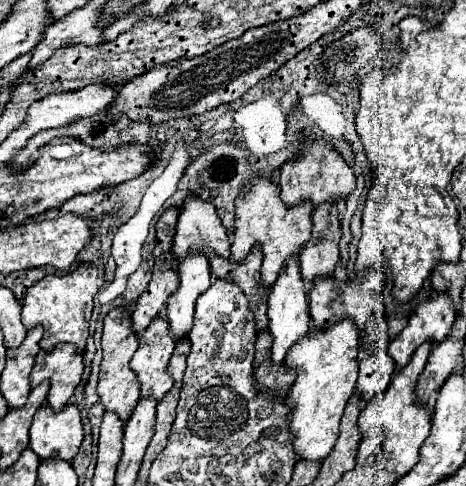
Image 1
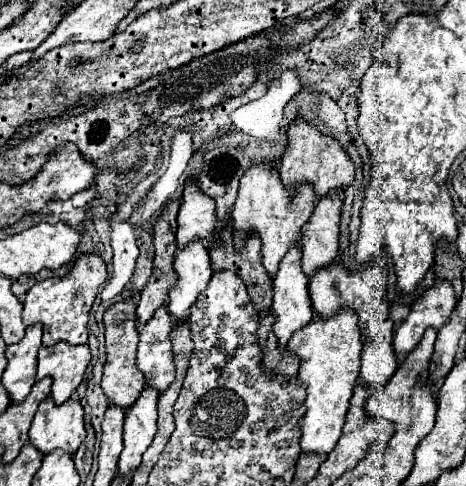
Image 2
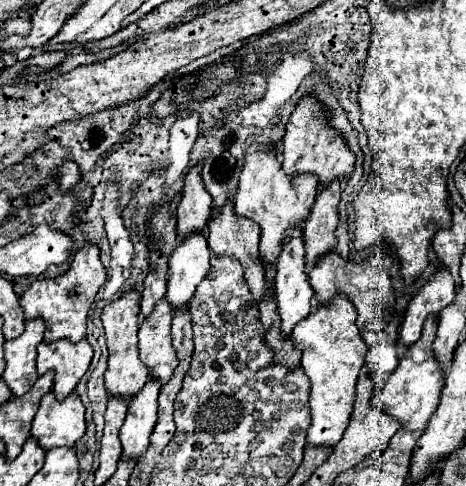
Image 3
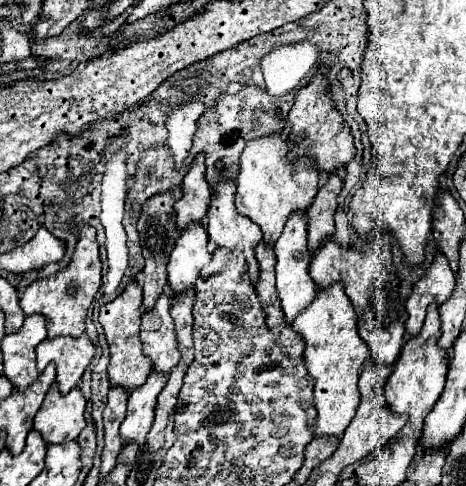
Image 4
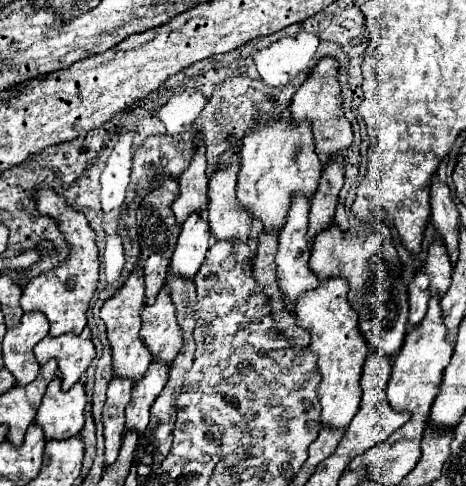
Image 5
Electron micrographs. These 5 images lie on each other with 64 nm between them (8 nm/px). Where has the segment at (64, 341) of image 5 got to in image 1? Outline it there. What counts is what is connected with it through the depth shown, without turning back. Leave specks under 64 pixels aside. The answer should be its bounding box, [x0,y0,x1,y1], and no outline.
[30,344,82,412]

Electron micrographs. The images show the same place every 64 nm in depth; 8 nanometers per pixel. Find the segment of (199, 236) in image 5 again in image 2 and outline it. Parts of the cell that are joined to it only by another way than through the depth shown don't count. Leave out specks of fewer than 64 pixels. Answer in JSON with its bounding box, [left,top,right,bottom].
[168,240,212,324]

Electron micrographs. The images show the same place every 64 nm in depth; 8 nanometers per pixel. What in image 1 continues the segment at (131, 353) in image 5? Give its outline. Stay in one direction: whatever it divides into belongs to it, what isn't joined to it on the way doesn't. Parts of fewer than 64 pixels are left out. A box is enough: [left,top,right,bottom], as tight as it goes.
[98,306,140,422]

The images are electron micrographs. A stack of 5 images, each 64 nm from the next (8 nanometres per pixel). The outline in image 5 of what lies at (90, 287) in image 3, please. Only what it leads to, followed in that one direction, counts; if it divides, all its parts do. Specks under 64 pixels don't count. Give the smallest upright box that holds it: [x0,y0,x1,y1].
[20,186,100,336]

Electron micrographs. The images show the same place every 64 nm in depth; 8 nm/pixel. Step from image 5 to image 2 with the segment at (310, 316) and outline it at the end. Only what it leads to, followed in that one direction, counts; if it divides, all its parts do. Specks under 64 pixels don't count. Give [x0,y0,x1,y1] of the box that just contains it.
[288,310,360,454]

